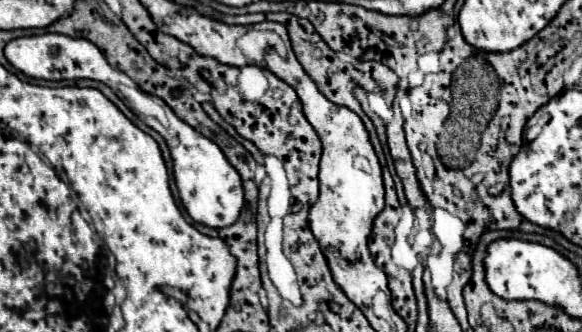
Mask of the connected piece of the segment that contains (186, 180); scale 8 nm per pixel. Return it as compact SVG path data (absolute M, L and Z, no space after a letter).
M171 117L169 123L173 127L173 141L169 143L173 149L173 177L179 189L181 203L187 209L189 217L197 223L217 229L233 225L243 207L243 187L239 173L231 167L223 151L211 139L203 137L181 119Z

